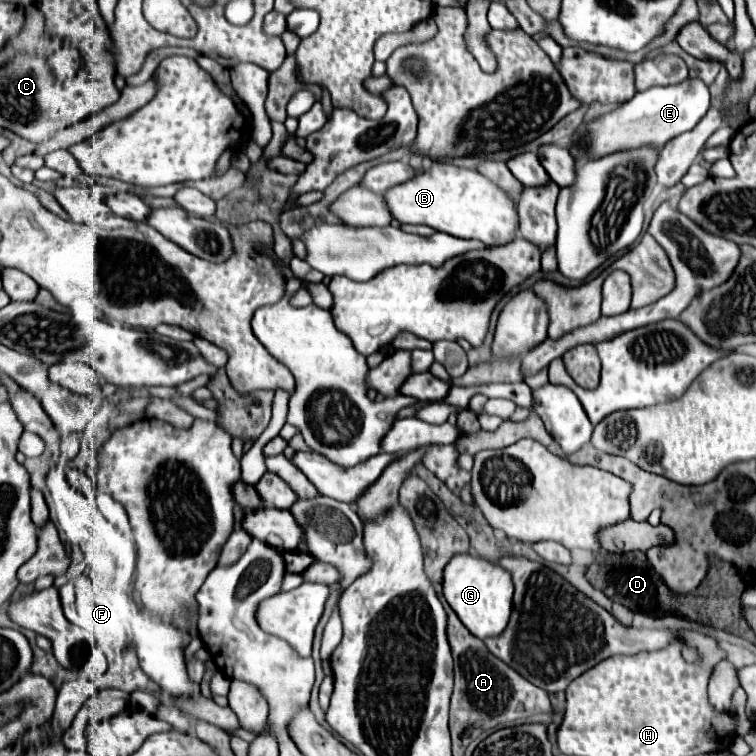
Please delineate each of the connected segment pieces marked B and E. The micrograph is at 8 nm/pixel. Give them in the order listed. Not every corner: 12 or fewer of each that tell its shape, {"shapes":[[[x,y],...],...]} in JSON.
{"shapes":[[[434,161],[384,193],[398,223],[506,245],[516,205],[474,169]],[[702,79],[636,93],[580,125],[592,157],[662,147],[696,127]]]}

